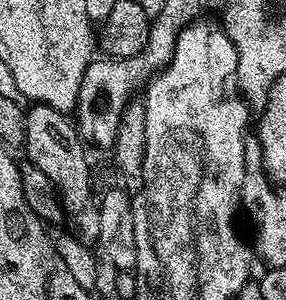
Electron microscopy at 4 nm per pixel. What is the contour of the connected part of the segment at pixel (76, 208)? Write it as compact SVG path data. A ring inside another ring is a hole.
M42 104L32 105L30 109L26 111L27 123L23 141L25 151L27 150L26 161L41 168L41 172L45 172L49 180L53 180L63 205L66 225L71 225L76 230L72 231L82 241L94 243L97 231L101 228L101 216L97 190L95 194L94 188L91 187L91 166L87 163L88 147L80 138L74 121L64 111L54 110L52 106Z

